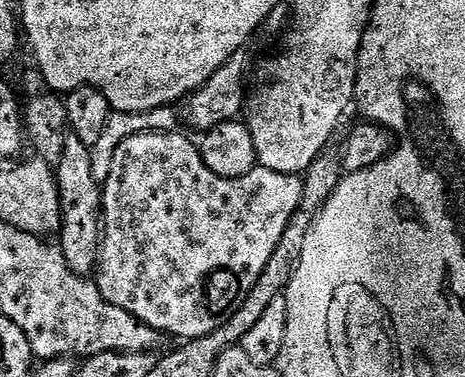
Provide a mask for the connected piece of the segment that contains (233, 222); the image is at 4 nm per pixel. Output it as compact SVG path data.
M148 133L131 135L113 153L113 165L109 169L109 177L101 183L101 223L105 228L101 243L105 248L99 252L99 261L95 264L93 282L99 286L101 297L109 301L109 305L117 305L117 309L125 309L137 321L149 325L164 336L176 335L179 341L200 339L225 325L233 313L241 309L245 297L249 297L249 289L257 285L257 277L269 265L269 257L273 257L273 249L277 249L277 241L281 241L281 233L285 233L285 225L293 217L293 213L301 205L303 181L298 175L273 173L273 169L265 169L256 165L243 177L226 179L210 171L199 155L199 148L183 136L183 133Z

